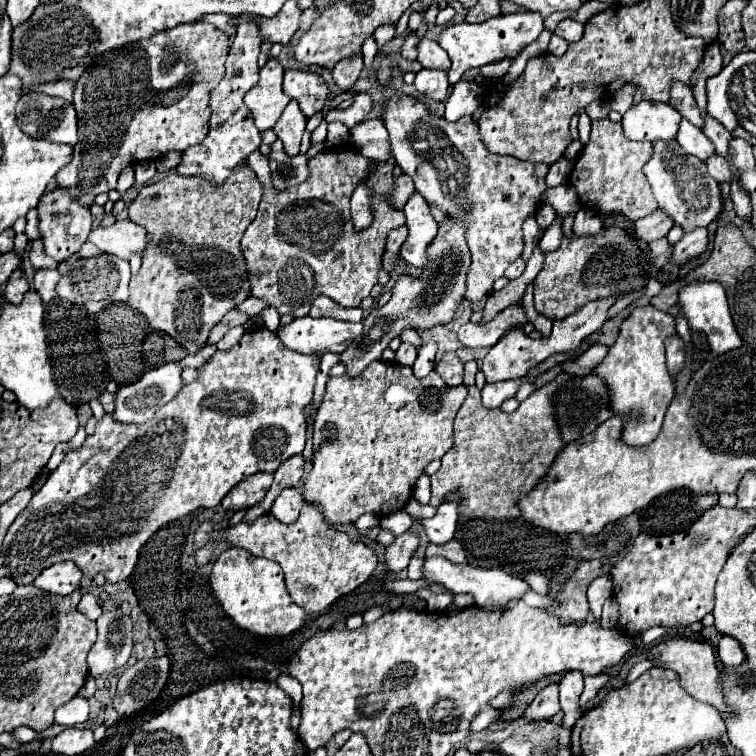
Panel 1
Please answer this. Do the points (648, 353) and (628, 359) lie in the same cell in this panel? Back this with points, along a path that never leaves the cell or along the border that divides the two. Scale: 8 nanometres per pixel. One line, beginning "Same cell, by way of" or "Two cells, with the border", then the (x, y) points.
Same cell, by way of (636, 352)

